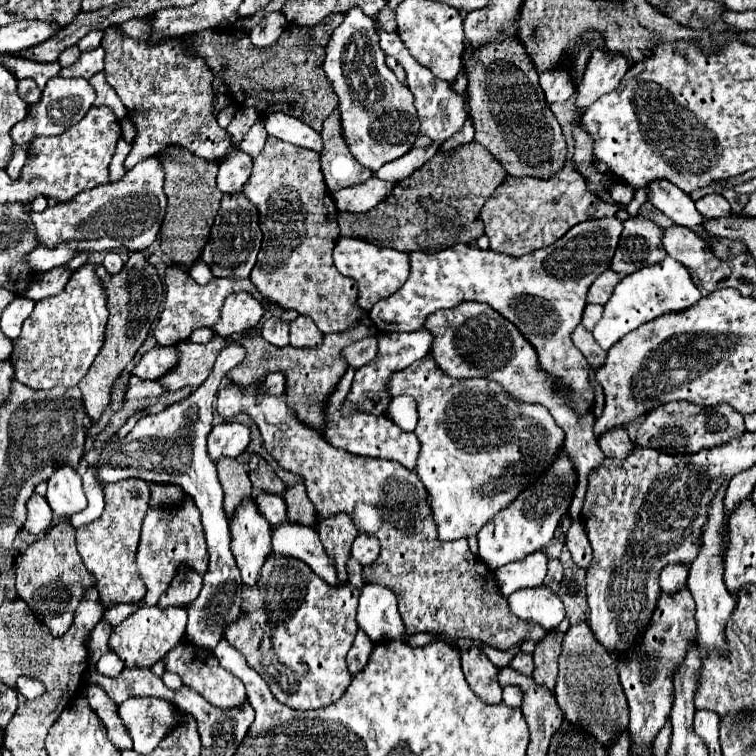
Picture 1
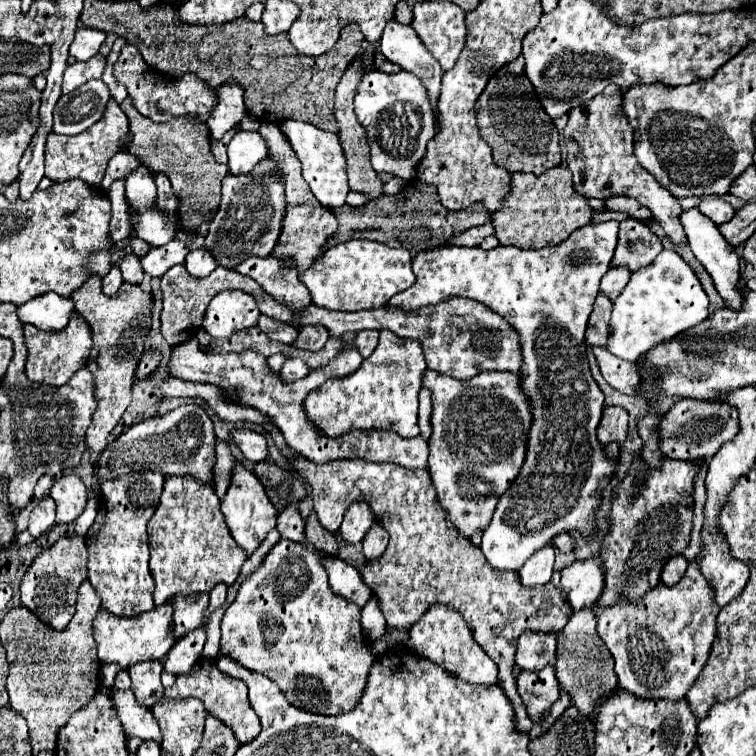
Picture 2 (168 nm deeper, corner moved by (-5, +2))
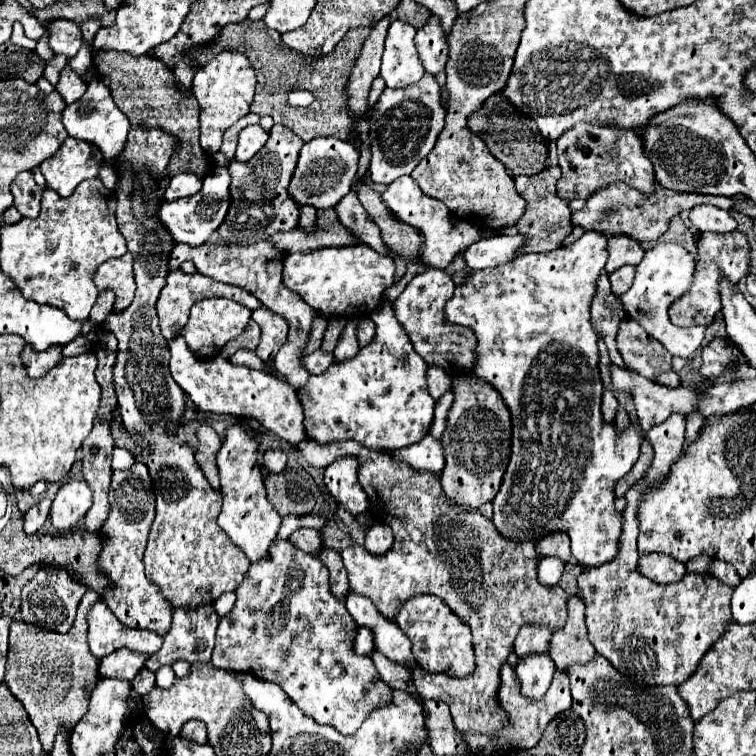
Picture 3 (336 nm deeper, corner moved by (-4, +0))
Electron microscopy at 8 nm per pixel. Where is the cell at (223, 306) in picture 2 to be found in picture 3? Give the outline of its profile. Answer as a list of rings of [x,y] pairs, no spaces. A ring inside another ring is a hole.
[[[203,299],[191,307],[191,313],[189,313],[187,325],[183,327],[181,337],[185,339],[187,347],[197,359],[211,359],[219,355],[219,351],[227,341],[243,333],[249,319],[251,319],[251,311],[231,299]]]

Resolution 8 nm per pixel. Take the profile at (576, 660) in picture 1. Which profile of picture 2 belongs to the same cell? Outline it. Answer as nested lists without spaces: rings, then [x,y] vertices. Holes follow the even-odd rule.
[[[592,609],[574,611],[570,615],[568,625],[558,635],[558,653],[556,653],[556,679],[564,691],[568,691],[572,705],[580,711],[580,715],[594,719],[596,707],[608,695],[618,689],[618,679],[614,675],[614,659],[604,641],[596,631],[596,615]]]

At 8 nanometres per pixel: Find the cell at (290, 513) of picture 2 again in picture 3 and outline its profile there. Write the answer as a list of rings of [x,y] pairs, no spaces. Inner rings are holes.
[[[299,529],[291,535],[289,541],[309,555],[317,555],[319,549],[323,549],[323,535],[315,529]]]

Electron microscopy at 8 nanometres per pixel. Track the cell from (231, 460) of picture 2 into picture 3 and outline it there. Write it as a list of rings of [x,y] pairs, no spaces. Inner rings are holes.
[[[201,423],[197,427],[195,435],[199,439],[195,459],[197,459],[205,479],[211,483],[211,487],[219,489],[219,473],[217,473],[217,465],[215,465],[215,455],[221,447],[221,437],[207,423]]]

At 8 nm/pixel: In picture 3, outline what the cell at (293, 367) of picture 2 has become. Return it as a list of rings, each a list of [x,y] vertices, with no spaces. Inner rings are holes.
[[[317,349],[315,353],[307,355],[307,357],[303,359],[303,363],[305,363],[305,367],[307,367],[313,375],[319,375],[319,373],[327,371],[327,369],[331,367],[331,363],[335,363],[335,355],[333,355],[333,353],[323,353],[321,349]]]

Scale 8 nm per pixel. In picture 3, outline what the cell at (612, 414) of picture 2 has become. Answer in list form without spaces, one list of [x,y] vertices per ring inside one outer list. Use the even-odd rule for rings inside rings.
[[[605,389],[605,391],[603,391],[603,405],[601,405],[601,413],[603,413],[603,417],[605,417],[605,421],[607,421],[607,423],[611,423],[611,421],[615,419],[615,413],[617,413],[617,399],[615,399],[615,395],[613,395],[609,389]]]

